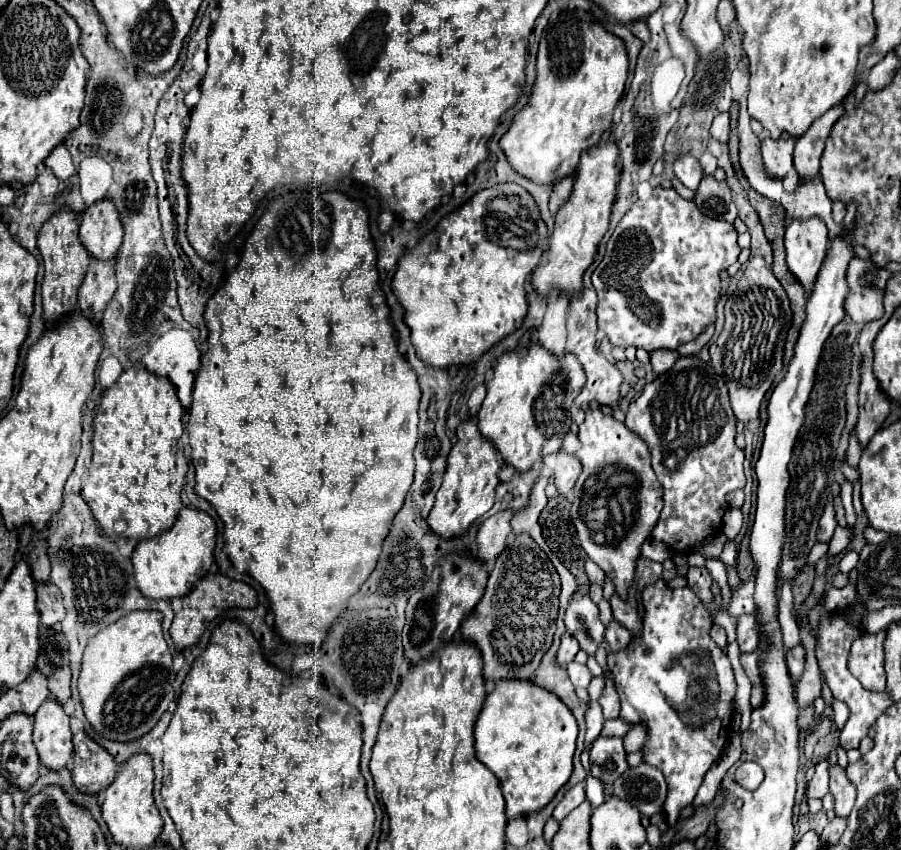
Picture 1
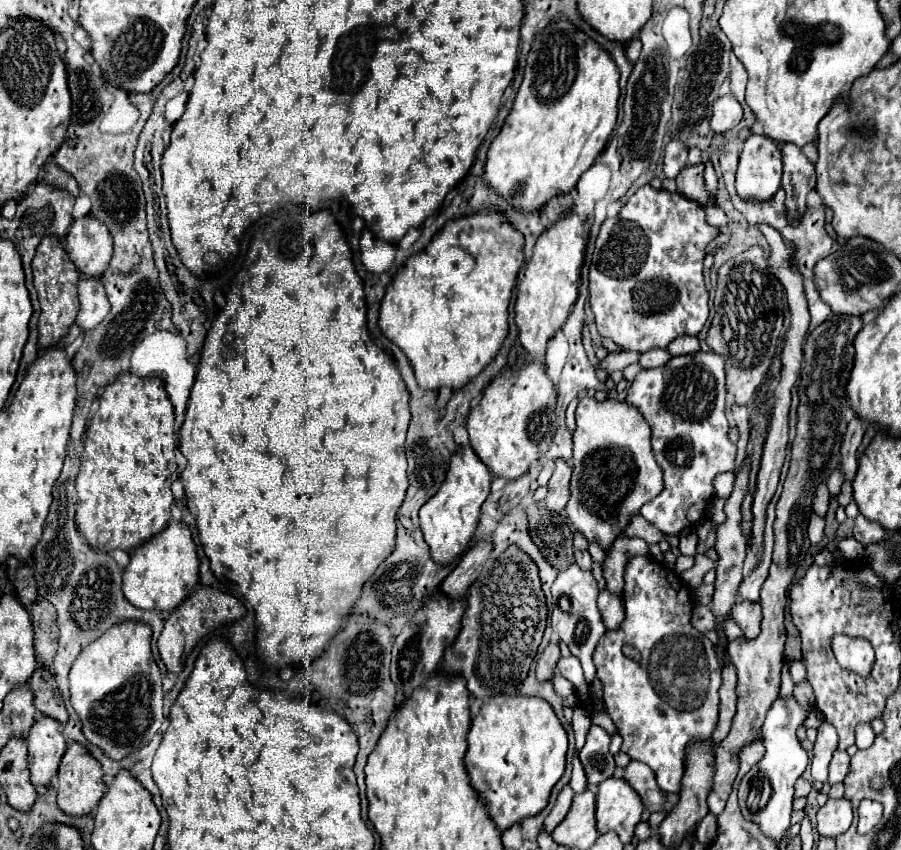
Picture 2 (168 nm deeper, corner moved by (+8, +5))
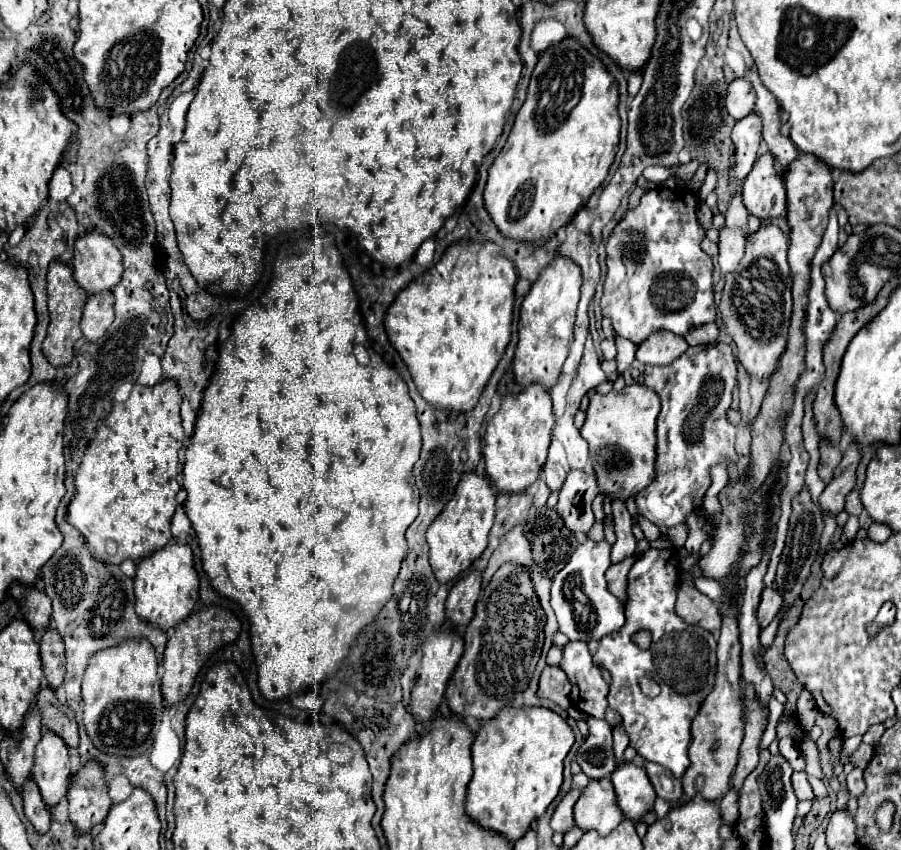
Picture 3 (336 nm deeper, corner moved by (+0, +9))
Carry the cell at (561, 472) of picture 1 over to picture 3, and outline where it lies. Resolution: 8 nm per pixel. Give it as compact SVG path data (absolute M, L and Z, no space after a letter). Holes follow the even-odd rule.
M570 470L568 478L560 490L560 500L556 512L564 520L570 532L586 534L594 524L592 502L600 494L596 476L584 470Z

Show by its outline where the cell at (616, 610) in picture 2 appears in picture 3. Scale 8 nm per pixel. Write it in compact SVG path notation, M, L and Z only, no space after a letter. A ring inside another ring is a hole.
M636 554L628 556L626 560L622 560L620 564L612 564L606 572L606 580L608 580L608 588L624 602L626 600L626 576L632 568L632 564L636 562Z

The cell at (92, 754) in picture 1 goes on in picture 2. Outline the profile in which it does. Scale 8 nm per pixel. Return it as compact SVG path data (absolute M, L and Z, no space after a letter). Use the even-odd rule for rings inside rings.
M68 742L68 748L66 748L60 770L58 770L58 780L56 780L60 810L64 810L66 814L72 814L72 816L90 814L92 808L98 804L98 800L106 792L106 784L104 784L102 776L104 774L102 774L102 768L100 768L98 760L82 744Z

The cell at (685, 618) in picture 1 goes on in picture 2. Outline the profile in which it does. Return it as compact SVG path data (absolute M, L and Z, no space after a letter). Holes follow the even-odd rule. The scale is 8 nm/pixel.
M636 556L628 562L626 566L626 572L624 572L624 608L626 608L626 618L624 622L620 624L618 630L608 630L596 650L594 650L594 664L596 664L596 676L598 680L602 682L604 686L604 706L606 706L606 712L608 716L614 720L616 728L620 730L622 734L622 752L628 754L632 760L638 760L638 762L644 762L648 764L654 774L656 774L656 780L658 780L658 786L668 792L668 794L678 794L680 792L680 780L684 776L684 766L686 766L686 748L698 740L708 740L712 736L712 732L716 730L716 724L718 724L718 710L720 710L720 686L722 686L722 664L718 660L718 654L714 650L714 644L702 634L698 632L692 624L690 624L690 618L692 618L692 608L694 608L694 600L692 600L692 592L688 586L684 586L680 582L680 578L676 578L676 572L672 568L666 568L662 562L656 562L656 560L650 560L650 558L644 558L644 556Z

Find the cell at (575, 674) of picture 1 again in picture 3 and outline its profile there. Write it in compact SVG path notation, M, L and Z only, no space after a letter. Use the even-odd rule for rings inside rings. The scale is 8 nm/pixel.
M568 642L562 650L562 662L558 664L572 682L572 704L580 712L604 718L608 708L608 684L602 672L592 664L586 642Z

